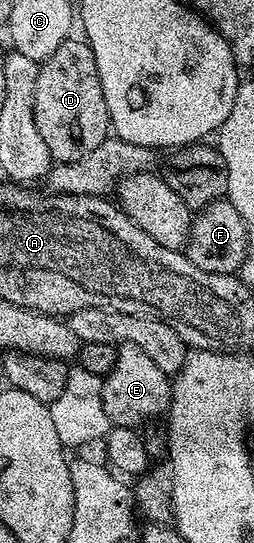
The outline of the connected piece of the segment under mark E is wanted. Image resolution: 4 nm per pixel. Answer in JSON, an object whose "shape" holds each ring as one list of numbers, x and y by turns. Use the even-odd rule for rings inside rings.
{"shape":[[129,343,116,350,114,367,104,378,102,387,102,407,106,407,106,415,113,426,127,425,140,427,143,421,151,417,167,414,172,404,172,386,169,374,164,373,146,355,143,346]]}

